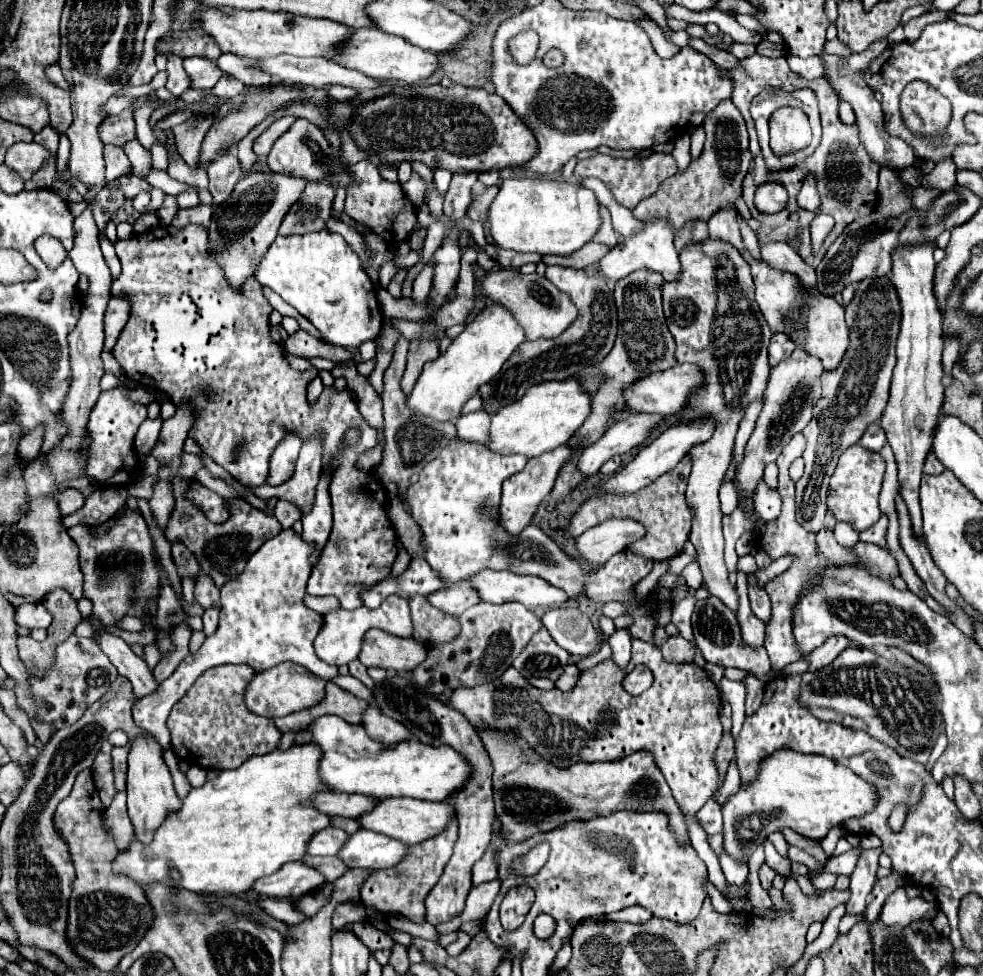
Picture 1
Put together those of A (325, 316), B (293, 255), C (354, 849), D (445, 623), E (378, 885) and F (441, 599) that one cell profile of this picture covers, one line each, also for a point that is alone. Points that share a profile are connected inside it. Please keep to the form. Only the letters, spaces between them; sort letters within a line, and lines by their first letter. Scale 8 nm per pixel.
A B
C
D
E
F

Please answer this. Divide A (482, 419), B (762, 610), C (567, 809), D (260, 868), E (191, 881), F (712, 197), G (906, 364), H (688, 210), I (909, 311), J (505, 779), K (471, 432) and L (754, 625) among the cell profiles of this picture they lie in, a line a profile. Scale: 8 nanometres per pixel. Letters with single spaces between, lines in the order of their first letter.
A K
B
C J
D E
F H
G I
L

